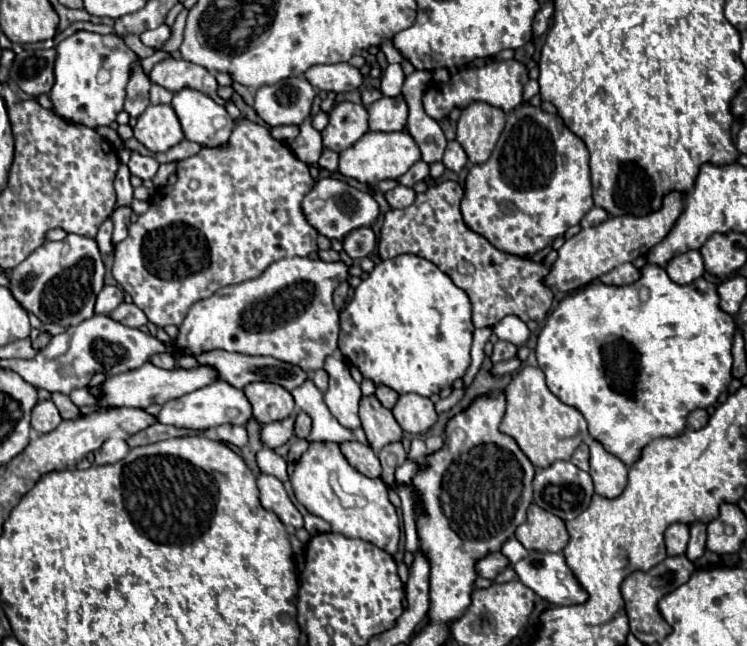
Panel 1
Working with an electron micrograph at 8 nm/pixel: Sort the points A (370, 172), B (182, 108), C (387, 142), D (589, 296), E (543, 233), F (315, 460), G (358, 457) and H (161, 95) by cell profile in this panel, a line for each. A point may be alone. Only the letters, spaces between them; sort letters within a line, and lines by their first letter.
A C
B
D
E
F
G
H

